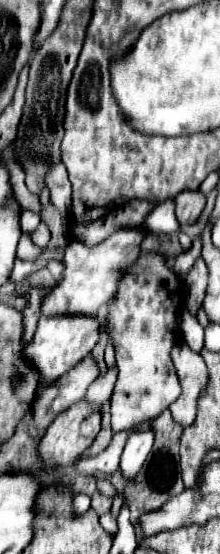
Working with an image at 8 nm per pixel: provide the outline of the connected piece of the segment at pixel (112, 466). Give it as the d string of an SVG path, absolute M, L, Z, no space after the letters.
M116 434L112 438L110 446L102 454L92 456L92 458L88 458L88 460L84 460L84 462L78 464L82 468L80 472L84 472L84 474L102 472L106 476L114 474L118 470L118 462L120 462L120 454L122 454L122 448L126 444L126 438L128 438L128 434Z

